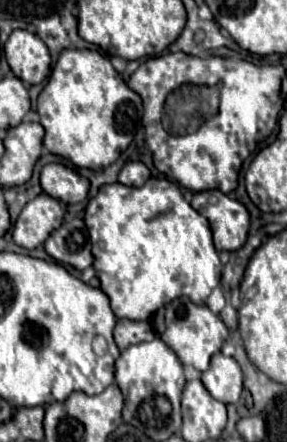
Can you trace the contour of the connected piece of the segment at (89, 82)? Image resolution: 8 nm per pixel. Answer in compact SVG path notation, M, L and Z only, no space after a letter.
M63 50L47 86L39 96L37 114L45 128L43 144L49 148L49 152L67 158L77 168L99 170L115 162L119 152L123 152L131 144L133 134L141 126L143 104L139 94L133 92L121 78L121 74L111 66L107 56L97 50Z

